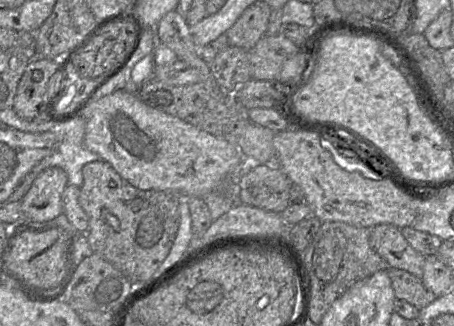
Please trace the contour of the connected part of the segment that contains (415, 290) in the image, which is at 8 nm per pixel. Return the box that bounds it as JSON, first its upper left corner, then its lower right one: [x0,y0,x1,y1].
[388,268,435,310]

